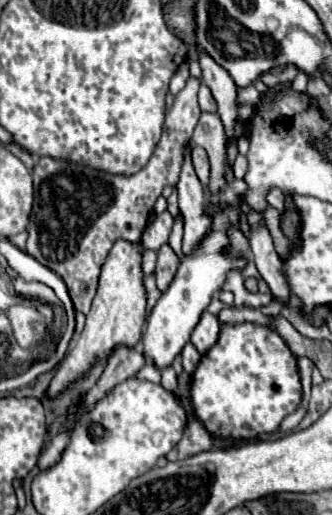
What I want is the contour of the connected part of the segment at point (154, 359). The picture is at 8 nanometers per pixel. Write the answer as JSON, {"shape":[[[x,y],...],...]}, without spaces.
{"shape":[[[233,205],[233,207],[223,209],[223,211],[213,215],[213,229],[203,239],[203,243],[197,247],[197,251],[181,261],[173,283],[161,295],[157,305],[151,309],[151,315],[147,319],[147,327],[145,327],[143,337],[141,337],[141,353],[147,359],[147,363],[155,365],[159,371],[173,365],[173,359],[181,353],[183,345],[191,337],[195,323],[199,321],[201,313],[207,309],[211,295],[215,291],[219,291],[219,287],[223,285],[225,273],[233,267],[243,267],[243,259],[239,255],[233,255],[227,251],[227,247],[229,247],[229,239],[225,235],[227,225],[239,225],[241,231],[247,235],[249,227],[247,227],[243,213],[239,211],[239,205]]]}

